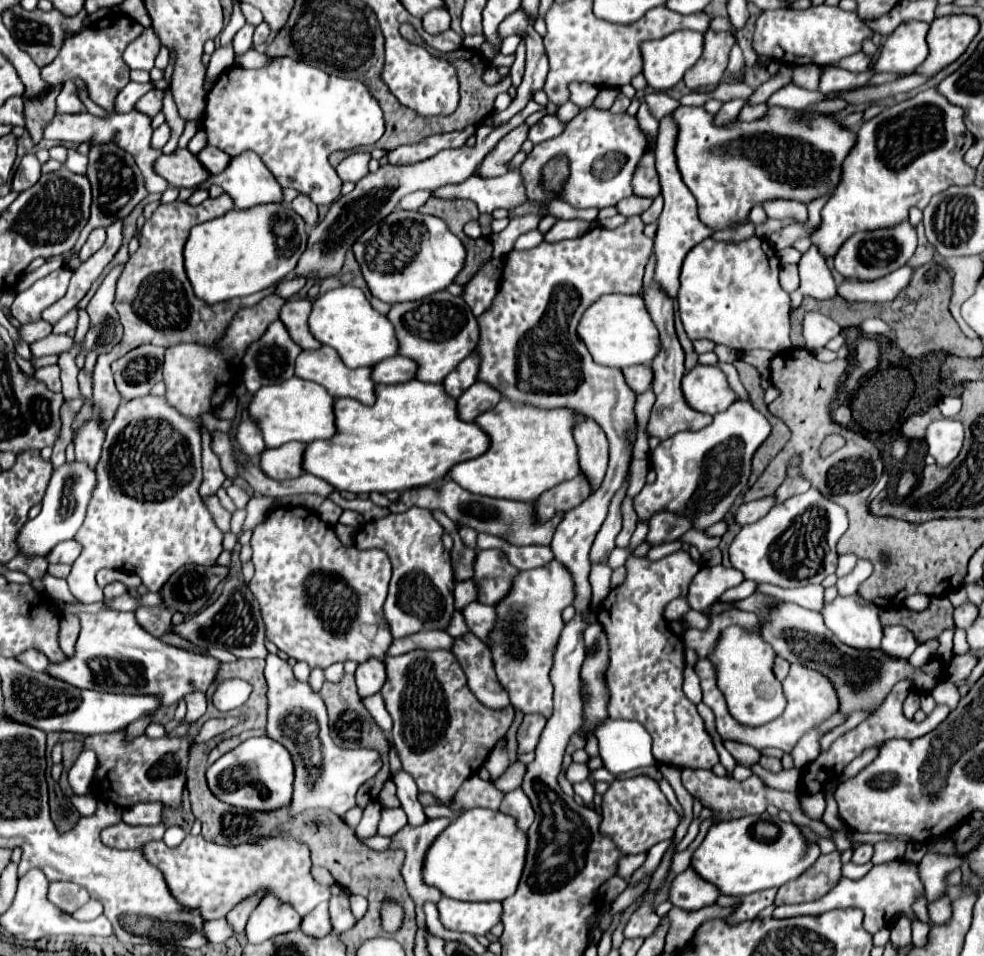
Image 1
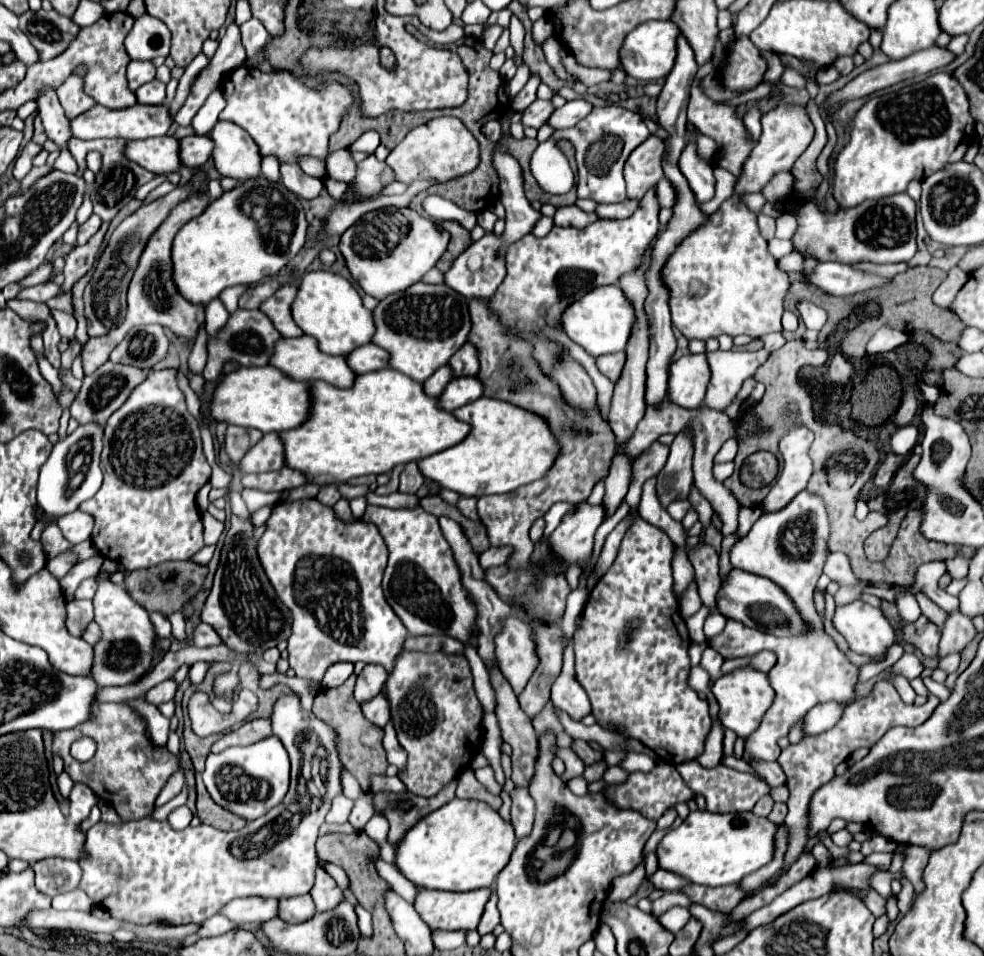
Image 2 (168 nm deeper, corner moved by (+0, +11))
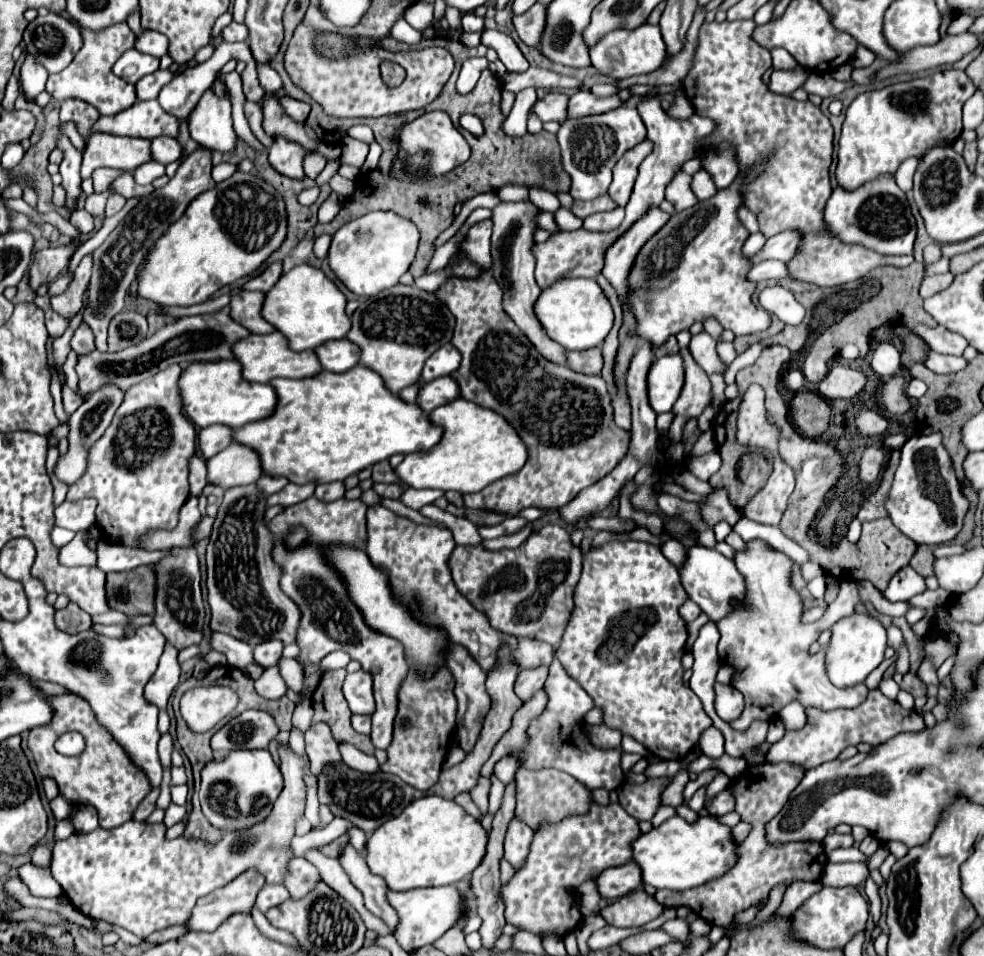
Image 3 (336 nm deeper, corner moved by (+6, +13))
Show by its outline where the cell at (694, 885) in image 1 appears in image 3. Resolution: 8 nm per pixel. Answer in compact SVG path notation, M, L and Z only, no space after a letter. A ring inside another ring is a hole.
M635 862L617 866L617 868L607 868L601 876L597 876L597 886L603 898L621 898L627 892L633 892L643 886L641 878L641 868Z

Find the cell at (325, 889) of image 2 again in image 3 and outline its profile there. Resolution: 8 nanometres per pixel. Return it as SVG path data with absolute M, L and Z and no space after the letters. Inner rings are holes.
M305 858L291 860L289 876L285 876L285 886L289 888L289 892L295 900L301 900L307 894L311 894L319 882L321 882L319 870L311 862L307 862Z

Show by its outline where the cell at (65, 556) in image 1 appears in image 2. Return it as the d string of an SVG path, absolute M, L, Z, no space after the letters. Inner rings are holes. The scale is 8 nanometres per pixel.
M75 510L71 514L65 514L63 518L59 518L57 526L61 528L63 536L73 542L79 544L87 538L91 538L91 530L93 530L93 518L91 514L85 514L81 510Z

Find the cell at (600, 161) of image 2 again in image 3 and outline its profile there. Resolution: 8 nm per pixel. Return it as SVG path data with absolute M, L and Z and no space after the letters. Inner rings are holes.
M615 108L605 114L585 116L577 120L561 122L557 140L561 146L563 164L571 162L571 180L573 180L573 198L575 200L595 200L609 192L613 180L613 166L617 160L633 146L645 140L645 124L637 110Z

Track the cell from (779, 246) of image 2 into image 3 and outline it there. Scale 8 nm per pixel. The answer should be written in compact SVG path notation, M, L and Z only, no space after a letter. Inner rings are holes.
M759 232L757 234L751 234L742 250L747 256L755 256L757 252L761 252L761 248L765 246L765 242L767 242L767 238L763 234L759 234Z

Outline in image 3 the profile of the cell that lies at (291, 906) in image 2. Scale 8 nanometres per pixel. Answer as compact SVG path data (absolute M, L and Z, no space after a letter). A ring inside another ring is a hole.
M265 884L261 888L261 892L257 894L257 904L255 908L261 910L263 914L267 914L269 908L275 908L275 906L281 906L285 900L289 900L291 894L285 886L277 886L277 884Z

